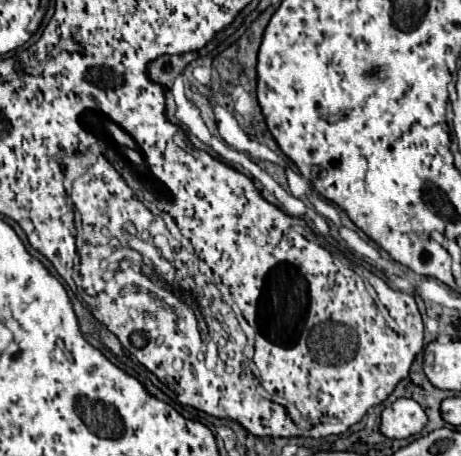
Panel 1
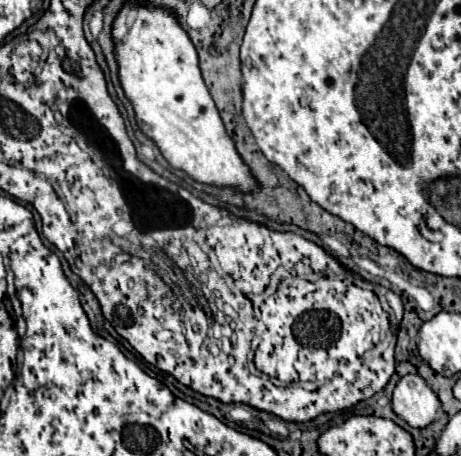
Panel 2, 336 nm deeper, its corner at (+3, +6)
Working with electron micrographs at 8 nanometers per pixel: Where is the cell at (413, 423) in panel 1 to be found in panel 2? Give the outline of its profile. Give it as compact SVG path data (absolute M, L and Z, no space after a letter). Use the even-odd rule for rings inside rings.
M408 374L394 388L392 408L410 426L424 428L436 420L440 400L418 374Z

